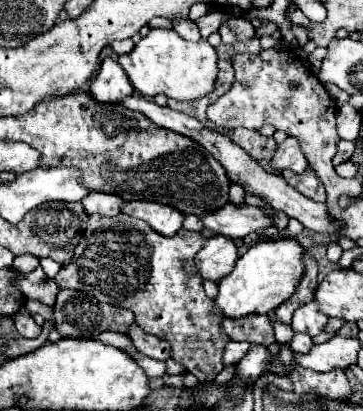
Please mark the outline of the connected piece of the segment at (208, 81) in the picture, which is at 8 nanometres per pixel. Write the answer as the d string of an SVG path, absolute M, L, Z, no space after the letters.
M160 28L150 30L134 46L134 50L122 54L118 62L130 76L132 86L142 96L166 94L168 98L186 100L186 102L210 94L210 90L214 90L214 80L218 74L216 50L204 38L198 42L186 42L184 38L178 38L178 34L174 34L172 30L160 30Z

